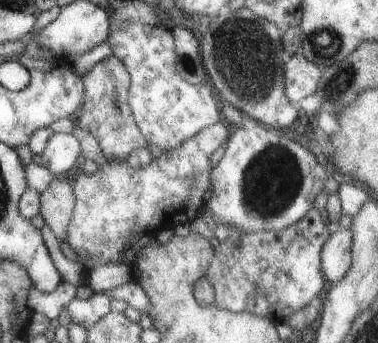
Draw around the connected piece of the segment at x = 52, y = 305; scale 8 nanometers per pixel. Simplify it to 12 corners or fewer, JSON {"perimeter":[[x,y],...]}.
{"perimeter":[[62,280],[50,292],[31,287],[26,305],[52,320],[75,297],[76,287]]}

